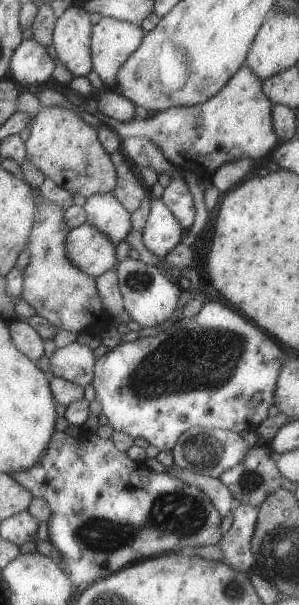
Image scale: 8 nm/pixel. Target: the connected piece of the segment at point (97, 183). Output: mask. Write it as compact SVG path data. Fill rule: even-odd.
M59 106L42 107L30 125L29 138L24 142L27 158L47 178L86 199L95 194L113 193L118 175L111 156L99 141L97 129L74 111Z

